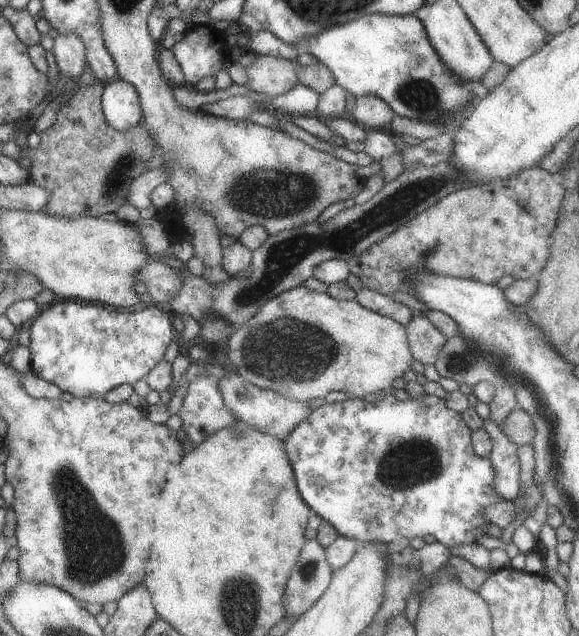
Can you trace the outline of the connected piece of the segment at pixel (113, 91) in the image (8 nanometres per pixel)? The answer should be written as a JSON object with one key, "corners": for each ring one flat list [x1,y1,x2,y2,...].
{"corners":[[121,78,104,84,100,104,106,125,114,131,128,131,141,124,138,95,134,87]]}

